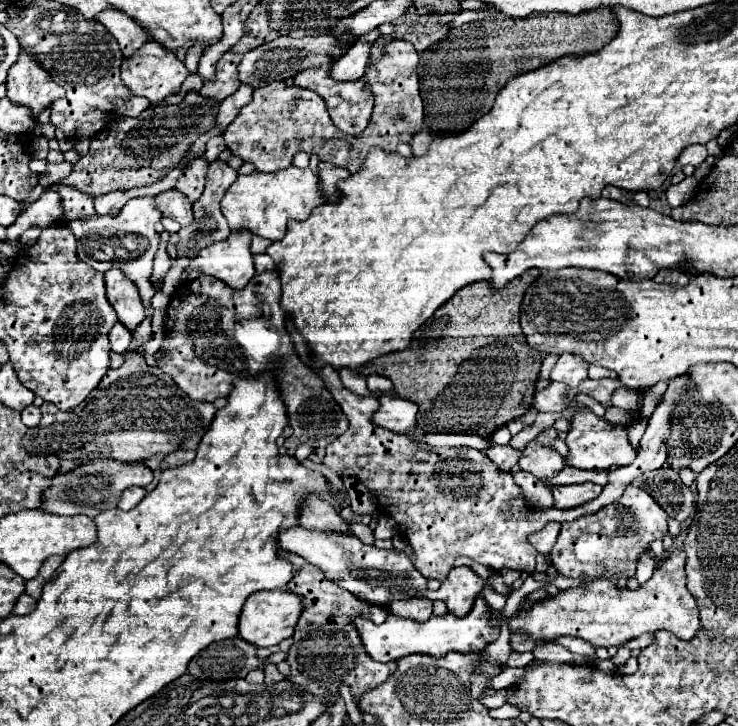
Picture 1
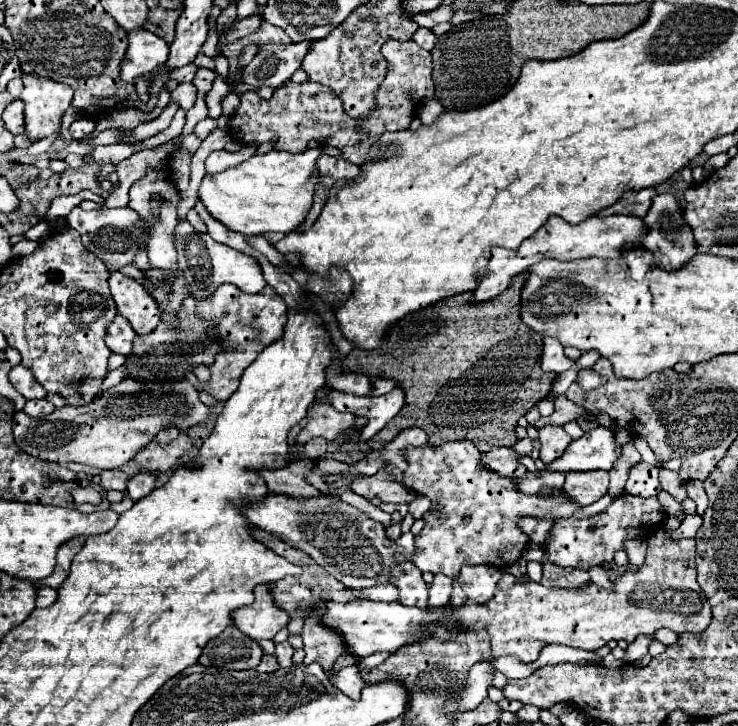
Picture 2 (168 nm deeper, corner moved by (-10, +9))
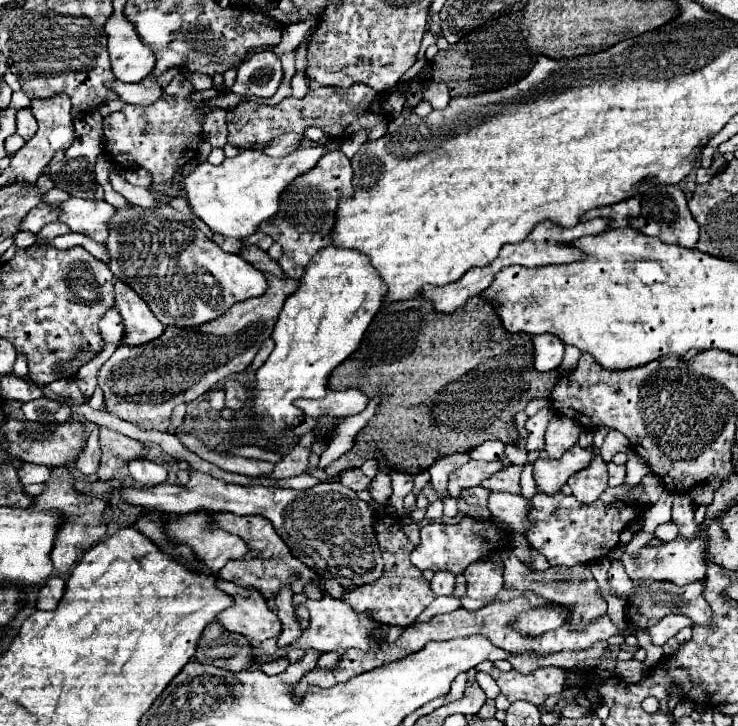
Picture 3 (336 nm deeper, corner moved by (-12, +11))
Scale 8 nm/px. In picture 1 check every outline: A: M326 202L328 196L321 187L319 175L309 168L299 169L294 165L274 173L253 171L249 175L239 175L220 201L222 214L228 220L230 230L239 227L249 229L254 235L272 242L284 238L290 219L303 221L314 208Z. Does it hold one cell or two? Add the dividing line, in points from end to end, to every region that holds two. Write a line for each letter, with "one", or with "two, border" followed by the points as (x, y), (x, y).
A: one

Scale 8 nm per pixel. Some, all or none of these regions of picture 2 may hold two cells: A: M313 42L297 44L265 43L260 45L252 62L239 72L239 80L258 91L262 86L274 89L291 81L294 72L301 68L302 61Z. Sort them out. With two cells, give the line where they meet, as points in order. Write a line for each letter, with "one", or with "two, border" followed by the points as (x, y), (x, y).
A: one

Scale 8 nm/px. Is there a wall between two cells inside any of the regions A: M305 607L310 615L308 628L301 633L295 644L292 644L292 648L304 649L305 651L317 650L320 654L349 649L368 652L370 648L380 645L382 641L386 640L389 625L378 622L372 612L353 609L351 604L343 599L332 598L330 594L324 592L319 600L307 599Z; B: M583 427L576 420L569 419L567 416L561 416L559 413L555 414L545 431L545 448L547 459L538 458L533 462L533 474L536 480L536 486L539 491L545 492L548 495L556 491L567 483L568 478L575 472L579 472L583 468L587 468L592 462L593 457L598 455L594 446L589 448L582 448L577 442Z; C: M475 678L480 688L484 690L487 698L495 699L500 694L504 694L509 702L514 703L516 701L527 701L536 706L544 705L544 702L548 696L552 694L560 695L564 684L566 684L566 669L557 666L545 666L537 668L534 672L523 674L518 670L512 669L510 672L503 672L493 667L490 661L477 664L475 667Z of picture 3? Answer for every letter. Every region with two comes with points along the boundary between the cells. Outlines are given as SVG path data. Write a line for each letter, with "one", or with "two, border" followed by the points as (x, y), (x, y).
A: one
B: two, border (577, 443), (560, 457), (548, 458)
C: two, border (476, 670), (486, 671), (495, 680), (501, 693)

